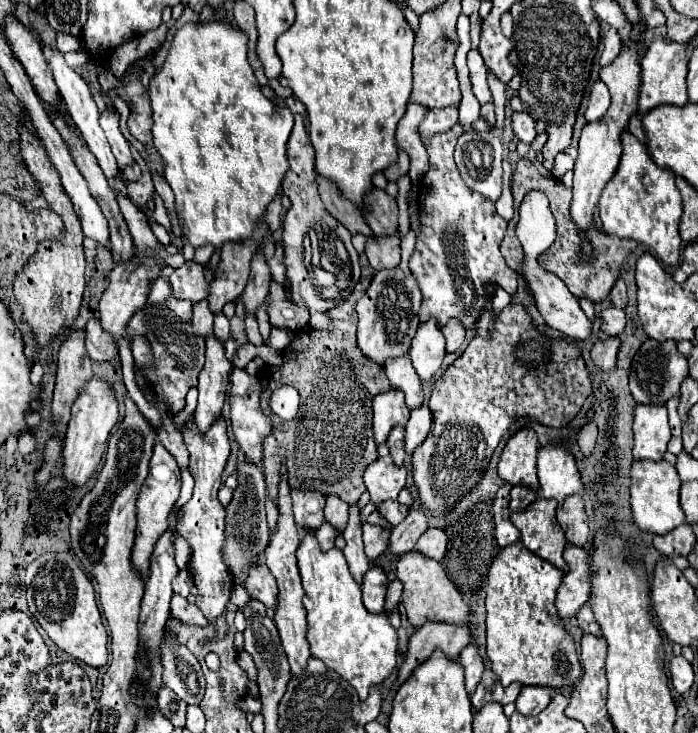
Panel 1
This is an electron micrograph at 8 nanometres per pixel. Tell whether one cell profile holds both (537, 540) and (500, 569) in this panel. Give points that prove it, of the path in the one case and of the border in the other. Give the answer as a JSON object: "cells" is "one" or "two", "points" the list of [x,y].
{"cells":"two","points":[[520,541],[535,556],[546,560],[549,564],[553,564],[555,568],[564,573]]}

